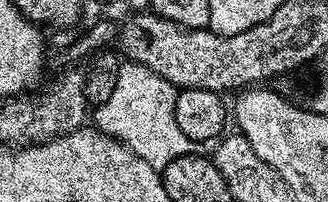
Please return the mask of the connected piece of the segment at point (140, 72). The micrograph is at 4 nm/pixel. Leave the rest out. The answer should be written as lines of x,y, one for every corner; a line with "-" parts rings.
121,63
118,83
114,85
110,98
95,105
95,127
126,145
152,168
163,170
171,160
190,152
190,141
175,121
177,93
178,89
173,84
163,83
154,70
141,64

